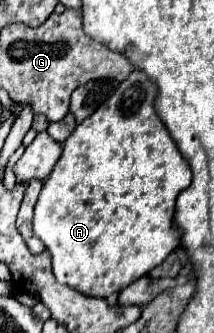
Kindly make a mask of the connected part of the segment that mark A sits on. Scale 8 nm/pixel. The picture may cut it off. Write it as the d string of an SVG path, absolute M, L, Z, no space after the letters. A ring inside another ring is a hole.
M133 70L105 106L99 106L63 142L63 154L37 198L33 230L53 256L53 274L57 282L85 296L107 298L123 290L181 244L181 232L173 222L175 198L191 184L191 168L159 120L155 96L153 80L143 70Z

